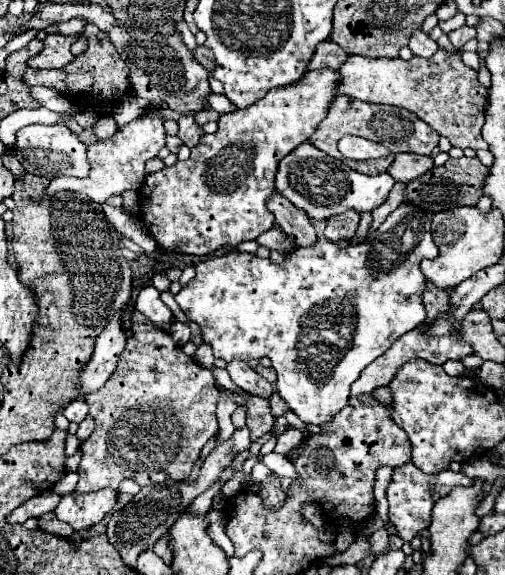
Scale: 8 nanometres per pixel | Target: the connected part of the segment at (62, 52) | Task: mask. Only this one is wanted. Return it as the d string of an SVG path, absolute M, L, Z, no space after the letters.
M47 35L44 48L39 55L29 59L29 67L33 69L63 69L73 61L71 45L76 41L76 35Z

